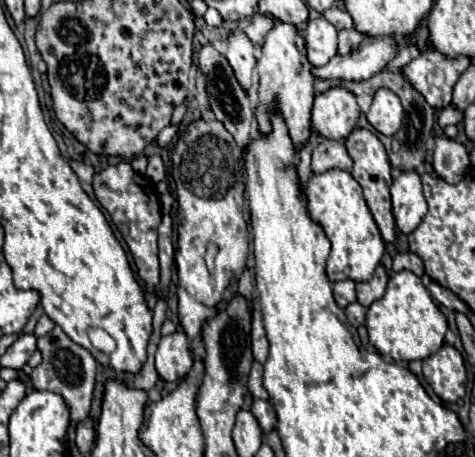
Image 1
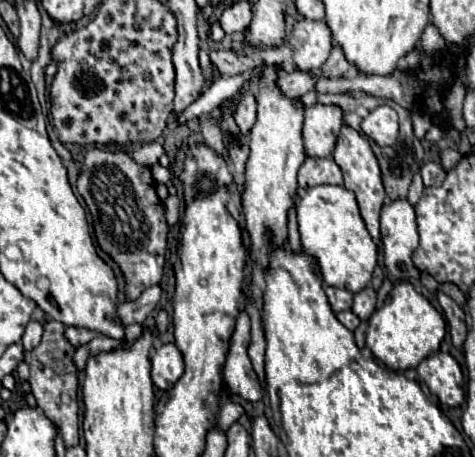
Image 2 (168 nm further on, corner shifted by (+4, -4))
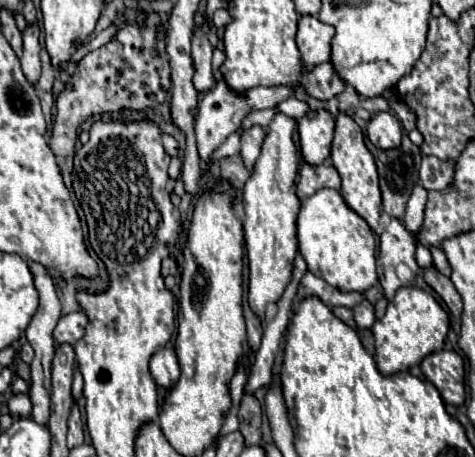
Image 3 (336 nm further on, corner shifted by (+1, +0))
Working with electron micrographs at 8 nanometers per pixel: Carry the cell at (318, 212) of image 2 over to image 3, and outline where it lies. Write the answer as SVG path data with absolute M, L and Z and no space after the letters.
M321 188L301 204L297 218L299 252L311 274L341 290L365 292L377 282L375 234L369 224L347 206L339 190Z

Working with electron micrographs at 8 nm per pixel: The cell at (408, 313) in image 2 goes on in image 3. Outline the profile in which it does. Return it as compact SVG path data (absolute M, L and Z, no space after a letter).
M417 286L399 288L395 298L389 302L385 316L373 324L375 360L381 374L389 376L407 370L419 364L427 354L439 352L445 345L447 330L449 330L447 312L439 306L439 302L431 294Z

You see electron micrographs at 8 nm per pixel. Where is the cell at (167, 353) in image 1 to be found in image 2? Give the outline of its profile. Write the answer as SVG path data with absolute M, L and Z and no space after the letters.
M162 344L152 356L152 382L160 390L170 390L184 372L184 360L174 344Z

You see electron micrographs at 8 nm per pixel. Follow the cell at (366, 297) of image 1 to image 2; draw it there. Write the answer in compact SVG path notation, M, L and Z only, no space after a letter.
M366 286L364 290L360 290L360 292L354 294L352 312L354 312L360 320L370 318L374 310L376 310L376 292L372 290L372 286Z

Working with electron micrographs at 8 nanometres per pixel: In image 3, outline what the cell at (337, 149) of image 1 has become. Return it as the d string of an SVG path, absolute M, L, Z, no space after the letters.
M325 162L319 166L309 166L303 164L299 172L299 182L297 182L297 196L303 202L311 194L315 194L319 188L341 188L341 178L339 172L335 170L333 164Z

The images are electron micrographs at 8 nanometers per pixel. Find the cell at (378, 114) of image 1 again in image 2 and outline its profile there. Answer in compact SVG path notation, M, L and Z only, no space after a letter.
M378 106L362 120L362 132L378 146L392 146L398 138L398 116L390 106Z

